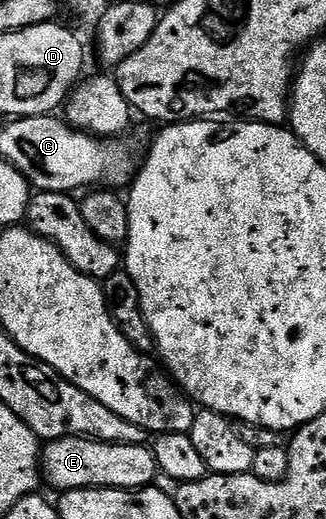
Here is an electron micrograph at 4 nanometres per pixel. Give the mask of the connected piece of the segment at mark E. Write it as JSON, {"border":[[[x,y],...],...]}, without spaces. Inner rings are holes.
{"border":[[[61,437],[44,446],[42,472],[44,480],[50,481],[57,491],[100,488],[136,491],[152,486],[153,476],[158,476],[159,470],[148,444],[112,445],[109,441],[94,441],[91,437]]]}

